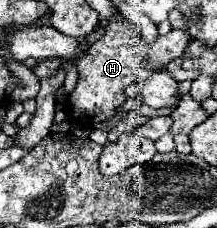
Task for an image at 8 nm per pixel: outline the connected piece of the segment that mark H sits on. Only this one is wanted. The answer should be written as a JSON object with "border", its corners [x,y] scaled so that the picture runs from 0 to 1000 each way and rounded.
{"border":[[[576,79],[512,88],[512,96],[493,96],[484,123],[493,123],[484,158],[456,184],[438,184],[429,202],[410,202],[401,228],[382,246],[364,246],[364,263],[346,263],[346,289],[364,316],[364,360],[355,360],[355,386],[318,412],[318,465],[327,465],[336,518],[382,544],[447,544],[447,535],[512,518],[530,500],[530,482],[576,447],[576,395],[585,395],[585,377],[604,377],[622,360],[641,289],[659,272],[677,281],[677,298],[696,316],[760,307],[760,289],[788,263],[843,246],[843,228],[862,219],[862,193],[880,175],[880,158],[862,158],[862,140],[788,132],[779,149],[733,149],[714,167],[714,184],[668,184],[641,123],[604,96],[585,96]]]}

